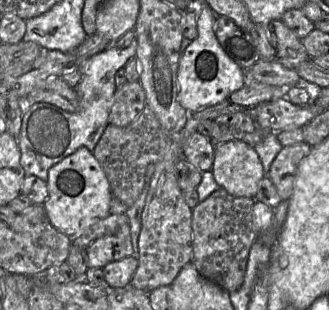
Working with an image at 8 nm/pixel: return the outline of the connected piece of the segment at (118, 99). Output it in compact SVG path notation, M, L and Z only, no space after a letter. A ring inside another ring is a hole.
M139 81L126 82L114 93L109 125L124 127L134 122L145 107L145 92Z

